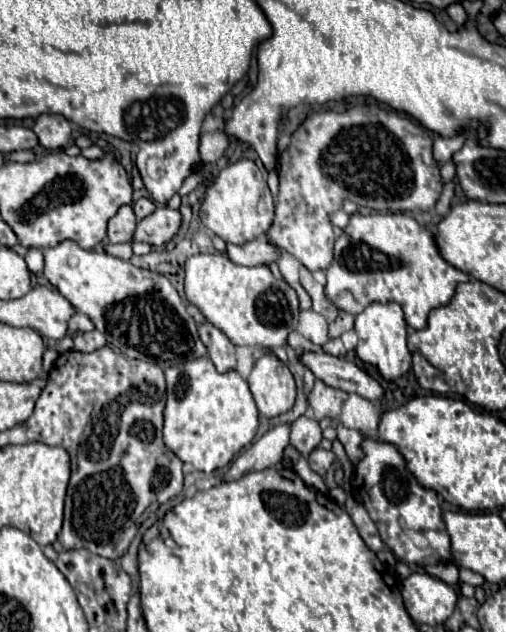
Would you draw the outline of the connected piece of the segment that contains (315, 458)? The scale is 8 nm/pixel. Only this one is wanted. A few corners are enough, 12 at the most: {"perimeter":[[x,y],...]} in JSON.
{"perimeter":[[316,447],[308,455],[310,469],[326,475],[334,463],[334,453]]}

